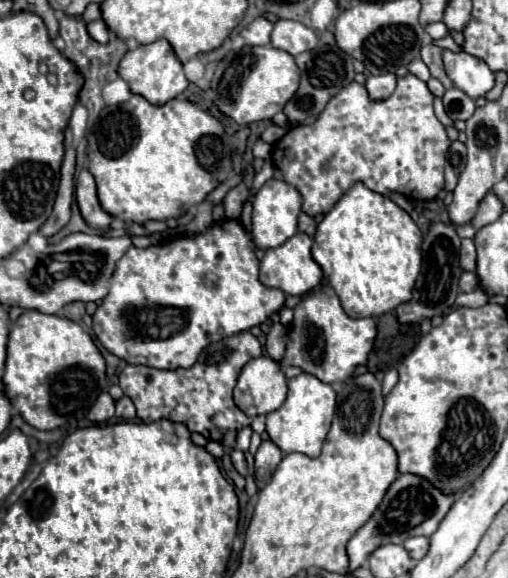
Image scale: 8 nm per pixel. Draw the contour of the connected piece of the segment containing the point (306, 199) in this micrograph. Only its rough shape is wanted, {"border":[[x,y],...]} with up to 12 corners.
{"border":[[415,74],[275,142],[309,216],[355,184],[433,200],[451,140]]}

